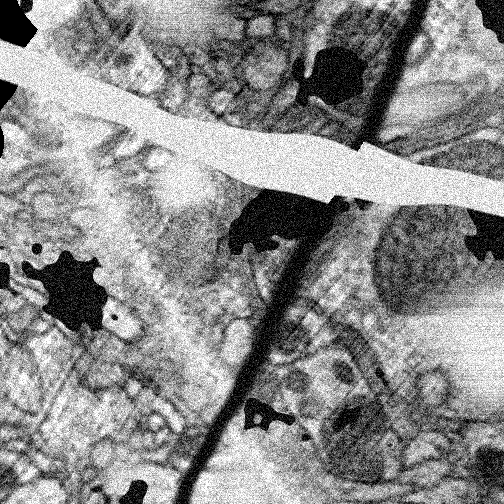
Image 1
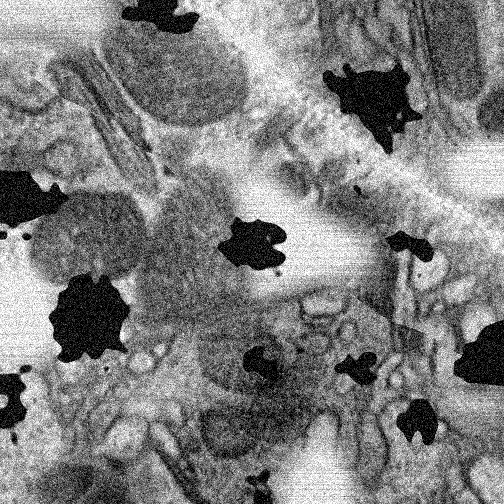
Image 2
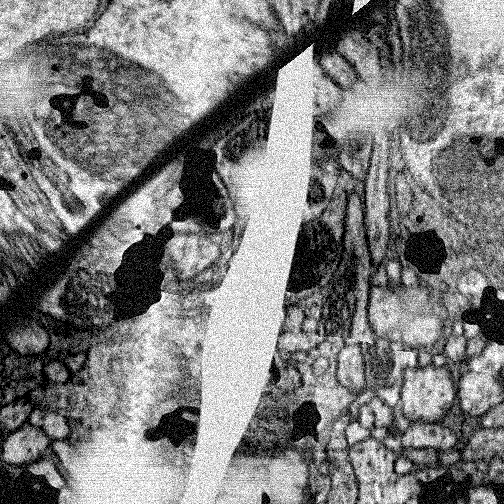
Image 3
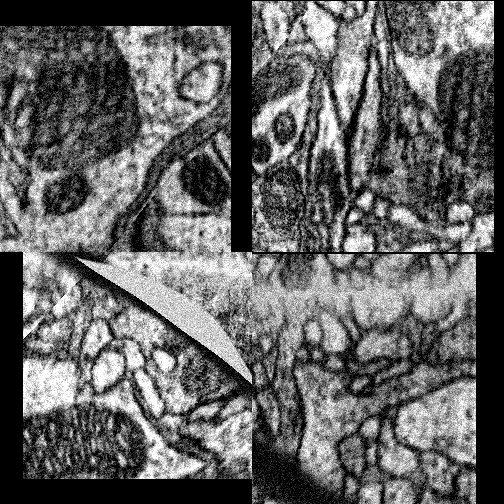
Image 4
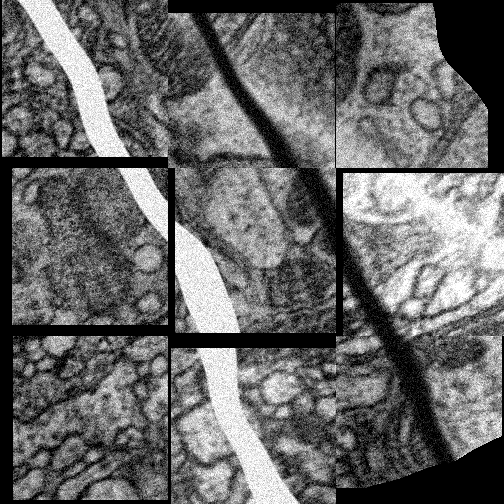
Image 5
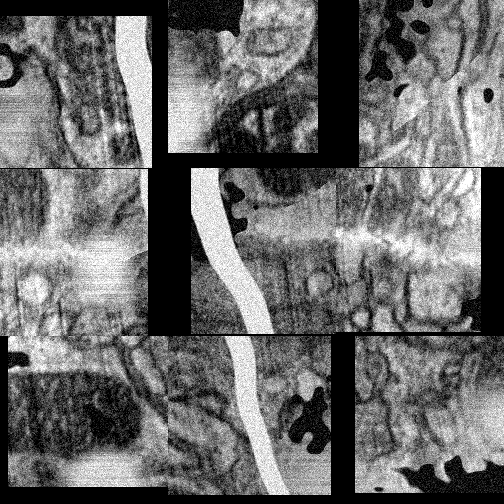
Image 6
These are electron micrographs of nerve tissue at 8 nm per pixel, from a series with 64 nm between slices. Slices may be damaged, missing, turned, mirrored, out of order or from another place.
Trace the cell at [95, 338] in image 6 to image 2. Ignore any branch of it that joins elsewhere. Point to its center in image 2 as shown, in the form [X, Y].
[126, 441]

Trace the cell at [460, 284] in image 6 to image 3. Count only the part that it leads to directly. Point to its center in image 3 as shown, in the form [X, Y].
[427, 395]

